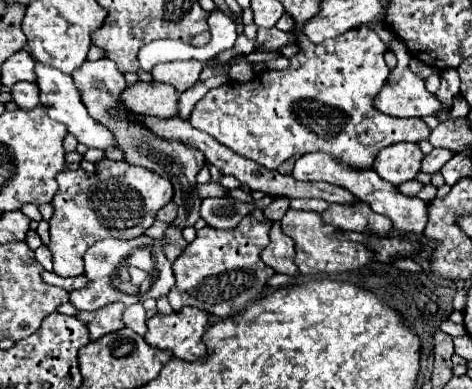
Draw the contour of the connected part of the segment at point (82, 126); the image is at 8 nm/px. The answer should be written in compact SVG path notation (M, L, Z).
M36 63L36 77L38 77L38 87L40 87L40 103L48 109L48 115L60 123L64 123L68 127L68 131L86 147L96 147L96 149L118 149L116 137L112 135L112 131L108 131L108 127L104 127L102 123L96 123L96 119L92 119L80 99L78 89L72 83L72 77L54 69L54 67L46 67L42 63Z

